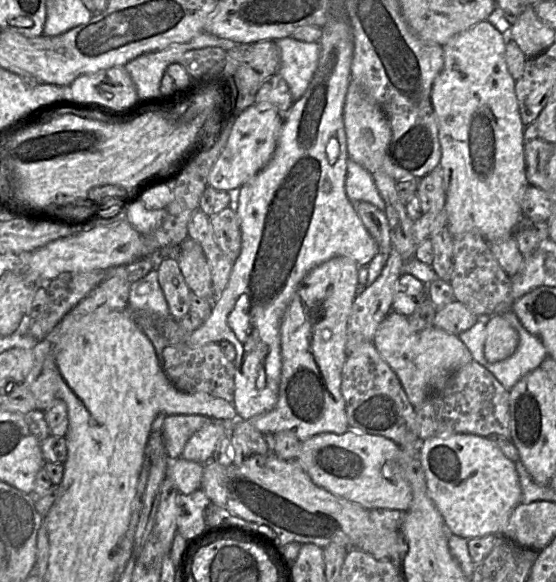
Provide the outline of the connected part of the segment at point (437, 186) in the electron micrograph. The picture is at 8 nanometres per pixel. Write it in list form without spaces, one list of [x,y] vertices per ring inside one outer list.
[[[437,166],[430,173],[419,179],[417,194],[423,214],[439,213],[445,207],[443,170]]]

